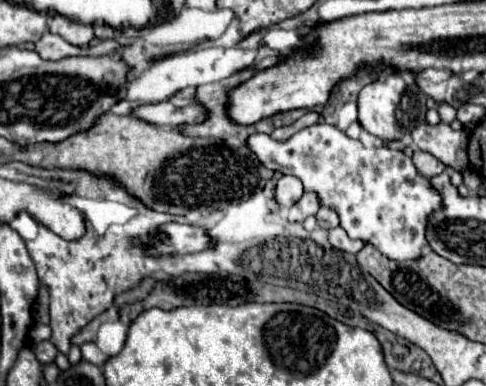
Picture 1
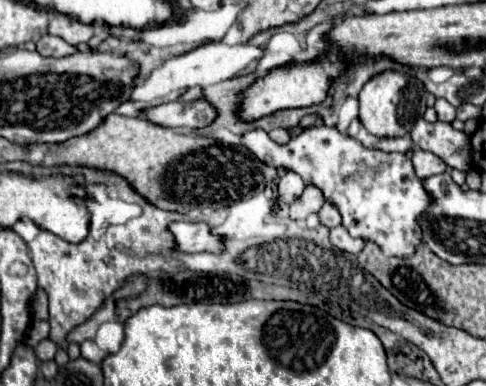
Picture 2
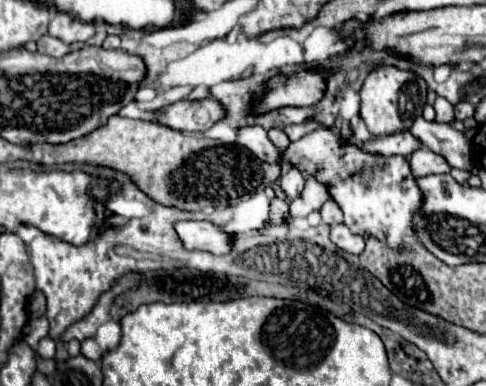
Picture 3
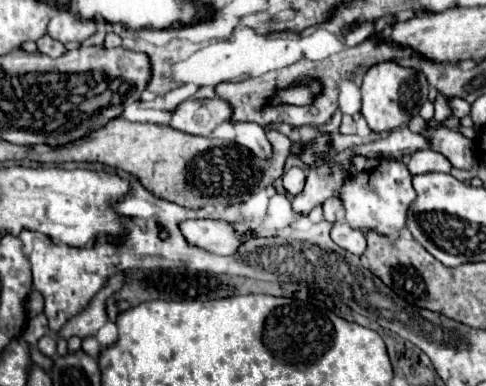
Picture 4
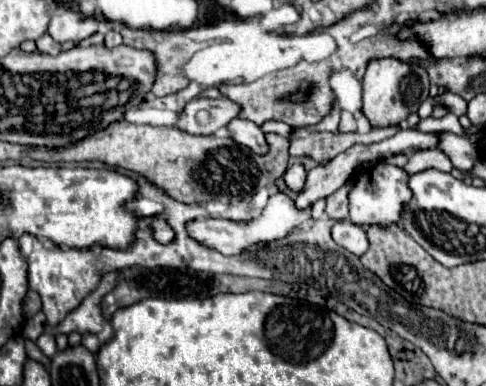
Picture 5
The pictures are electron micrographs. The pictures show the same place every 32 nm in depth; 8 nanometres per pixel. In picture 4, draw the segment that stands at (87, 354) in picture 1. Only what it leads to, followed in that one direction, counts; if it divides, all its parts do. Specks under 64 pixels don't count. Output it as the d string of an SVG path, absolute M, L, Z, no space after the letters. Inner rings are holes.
M84 338L82 340L82 350L88 354L88 356L92 356L92 358L98 358L100 356L100 352L102 352L102 348L100 348L100 344L96 342L96 338Z

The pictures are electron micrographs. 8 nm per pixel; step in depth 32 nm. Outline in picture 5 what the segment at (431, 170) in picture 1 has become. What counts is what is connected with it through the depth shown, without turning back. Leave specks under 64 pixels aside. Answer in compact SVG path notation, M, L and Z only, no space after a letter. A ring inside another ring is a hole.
M428 148L428 150L420 150L414 152L408 160L408 164L404 166L404 170L408 174L418 174L424 170L436 168L440 172L450 172L452 170L452 162L448 160L448 156L444 156L444 152L436 150L436 148Z

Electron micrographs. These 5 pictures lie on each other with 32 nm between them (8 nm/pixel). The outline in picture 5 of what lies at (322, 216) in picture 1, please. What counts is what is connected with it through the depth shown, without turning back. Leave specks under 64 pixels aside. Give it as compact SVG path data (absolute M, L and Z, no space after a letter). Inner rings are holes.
M348 178L346 184L326 200L326 214L334 220L344 220L348 216L348 198L344 196L344 188L348 188L348 184L352 184L352 178Z

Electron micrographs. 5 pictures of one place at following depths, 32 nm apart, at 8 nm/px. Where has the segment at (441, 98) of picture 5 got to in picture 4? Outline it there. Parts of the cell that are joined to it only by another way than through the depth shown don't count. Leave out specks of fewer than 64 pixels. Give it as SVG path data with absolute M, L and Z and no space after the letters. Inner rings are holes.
M462 98L450 100L450 106L452 106L452 114L454 114L458 120L462 120L464 116L470 114L470 104L468 104L466 100L462 100Z

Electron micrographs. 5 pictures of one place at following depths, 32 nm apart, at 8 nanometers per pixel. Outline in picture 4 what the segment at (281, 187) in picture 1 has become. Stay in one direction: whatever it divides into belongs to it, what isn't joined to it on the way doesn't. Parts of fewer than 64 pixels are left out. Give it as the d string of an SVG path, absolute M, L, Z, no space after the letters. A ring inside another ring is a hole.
M298 166L290 168L290 170L282 176L282 184L284 184L284 188L286 188L286 192L288 192L290 196L298 196L298 194L302 192L304 180L306 180L306 172L304 172L302 168L298 168Z

